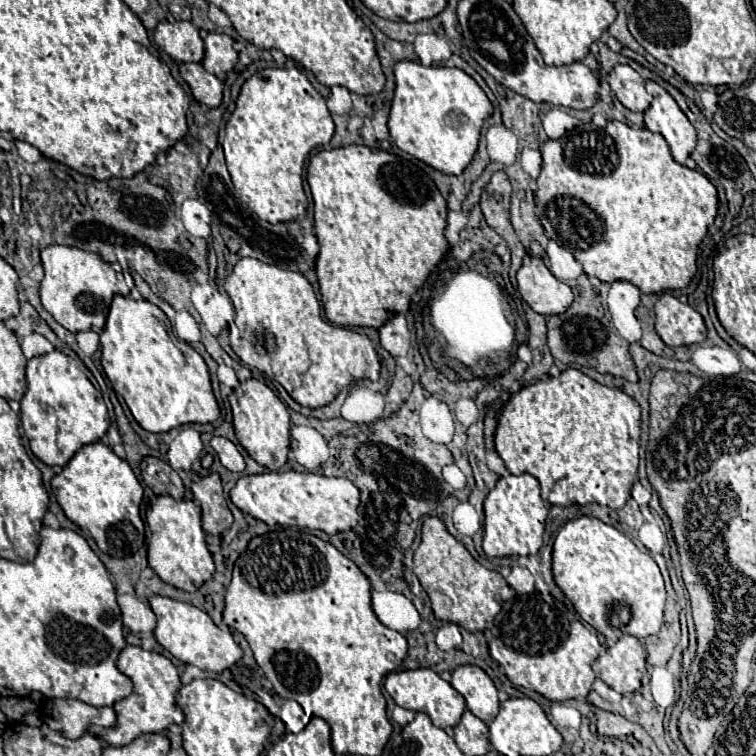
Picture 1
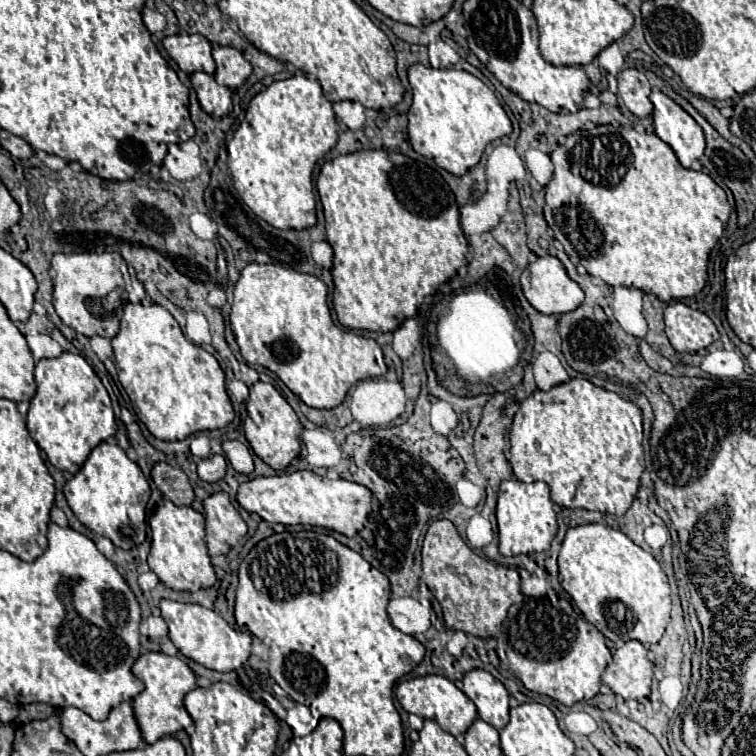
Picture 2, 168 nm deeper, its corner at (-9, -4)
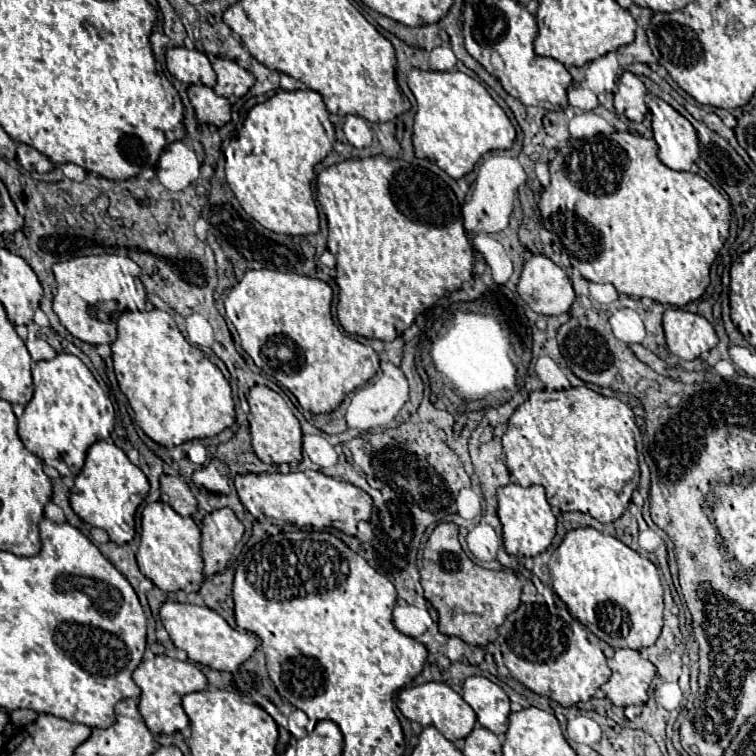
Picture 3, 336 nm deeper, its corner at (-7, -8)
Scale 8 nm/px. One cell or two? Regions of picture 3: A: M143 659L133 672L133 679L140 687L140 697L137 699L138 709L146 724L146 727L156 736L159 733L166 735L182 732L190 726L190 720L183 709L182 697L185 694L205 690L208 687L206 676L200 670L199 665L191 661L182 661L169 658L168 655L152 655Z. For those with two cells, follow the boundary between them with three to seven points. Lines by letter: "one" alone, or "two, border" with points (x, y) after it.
A: one

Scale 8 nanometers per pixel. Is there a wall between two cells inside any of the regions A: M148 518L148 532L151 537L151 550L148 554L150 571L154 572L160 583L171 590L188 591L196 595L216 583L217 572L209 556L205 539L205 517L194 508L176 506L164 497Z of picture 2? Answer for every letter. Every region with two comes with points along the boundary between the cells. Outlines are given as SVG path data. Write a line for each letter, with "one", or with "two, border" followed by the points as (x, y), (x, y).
A: one

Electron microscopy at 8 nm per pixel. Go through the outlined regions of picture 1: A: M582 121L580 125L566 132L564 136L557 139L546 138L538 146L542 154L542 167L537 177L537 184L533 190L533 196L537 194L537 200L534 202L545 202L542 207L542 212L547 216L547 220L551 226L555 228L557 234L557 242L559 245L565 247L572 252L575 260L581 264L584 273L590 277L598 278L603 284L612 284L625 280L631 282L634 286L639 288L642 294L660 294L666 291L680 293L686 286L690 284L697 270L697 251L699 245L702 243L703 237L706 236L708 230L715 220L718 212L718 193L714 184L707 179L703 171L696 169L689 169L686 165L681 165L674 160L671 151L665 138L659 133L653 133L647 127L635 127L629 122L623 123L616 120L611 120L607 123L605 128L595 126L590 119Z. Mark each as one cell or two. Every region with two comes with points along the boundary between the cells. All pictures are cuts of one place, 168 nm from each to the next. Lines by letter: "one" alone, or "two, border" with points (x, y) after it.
A: one

